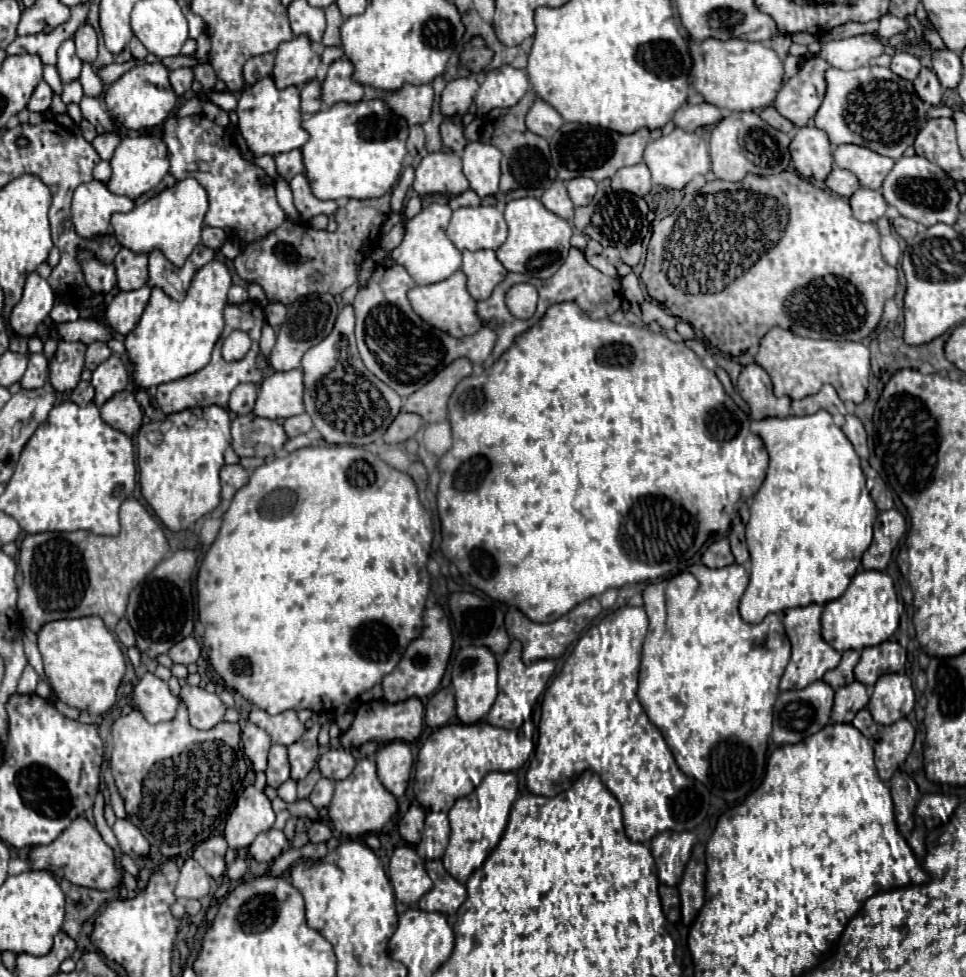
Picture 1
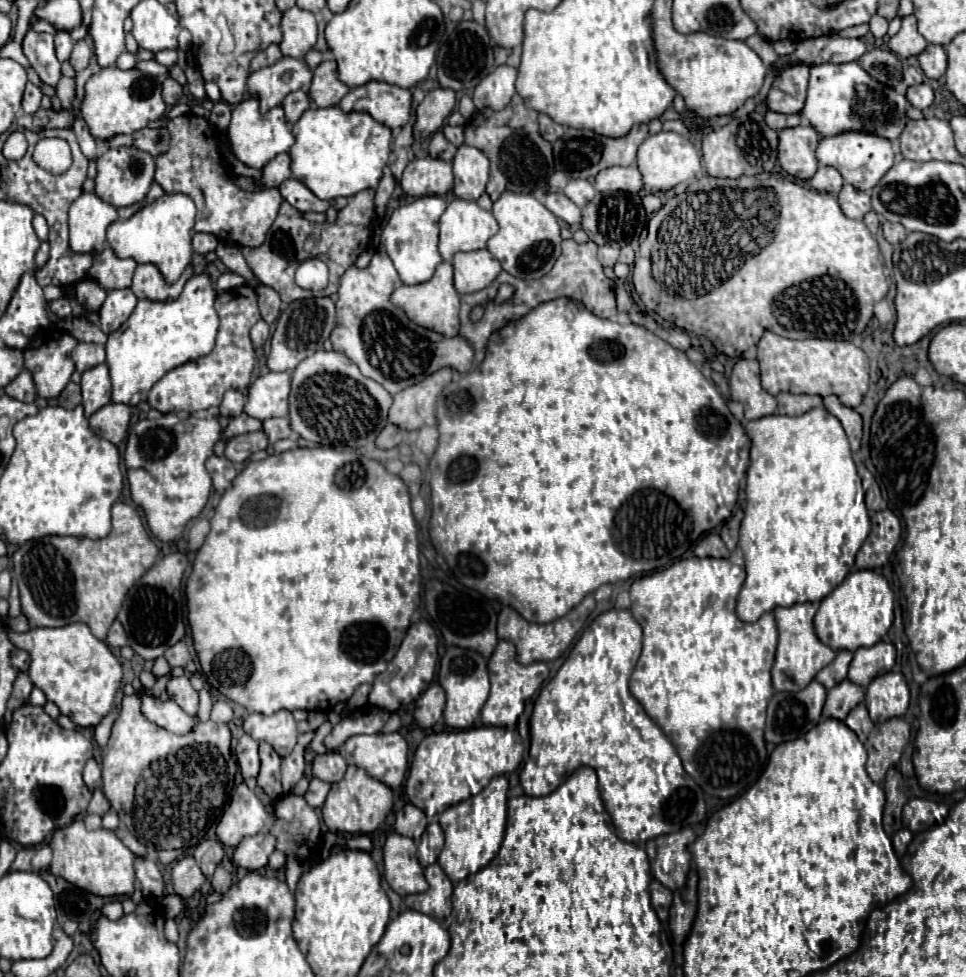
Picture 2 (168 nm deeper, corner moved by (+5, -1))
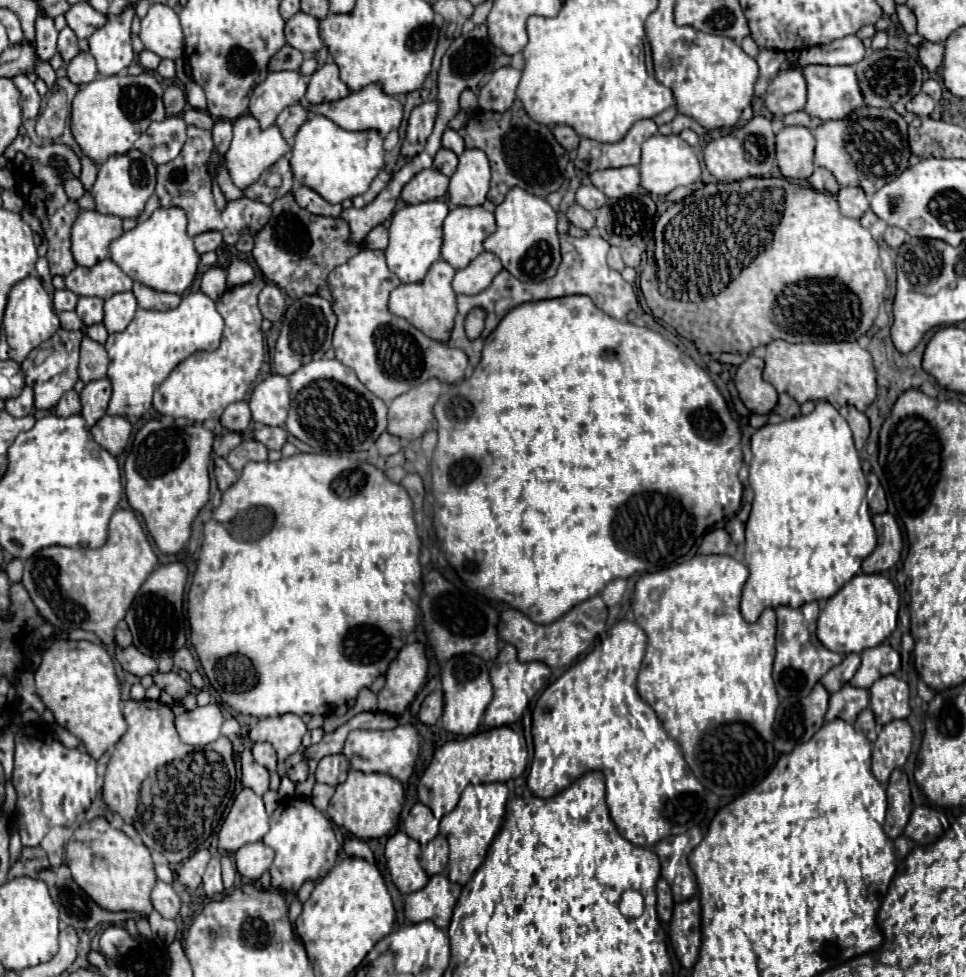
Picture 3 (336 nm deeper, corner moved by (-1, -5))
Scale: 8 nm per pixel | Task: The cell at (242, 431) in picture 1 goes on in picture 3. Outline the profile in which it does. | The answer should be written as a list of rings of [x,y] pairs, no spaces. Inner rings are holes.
[[[246,440],[238,448],[234,448],[226,460],[236,472],[240,472],[244,464],[250,460],[266,460],[266,454],[268,454],[268,448],[262,442]]]

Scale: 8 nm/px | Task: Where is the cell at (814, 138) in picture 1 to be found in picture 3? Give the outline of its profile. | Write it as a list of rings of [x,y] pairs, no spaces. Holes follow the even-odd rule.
[[[786,126],[776,134],[776,158],[786,178],[810,178],[814,172],[814,134],[804,126]]]

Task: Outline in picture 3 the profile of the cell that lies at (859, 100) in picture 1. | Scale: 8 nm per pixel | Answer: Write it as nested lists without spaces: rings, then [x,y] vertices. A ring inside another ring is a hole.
[[[808,66],[808,68],[802,68],[802,72],[808,82],[806,112],[810,116],[820,118],[822,122],[842,120],[850,112],[864,106],[864,96],[860,92],[856,70],[852,66]]]

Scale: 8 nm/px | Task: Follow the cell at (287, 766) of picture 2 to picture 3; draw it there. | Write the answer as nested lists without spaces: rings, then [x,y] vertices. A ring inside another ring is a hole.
[[[300,760],[298,764],[294,764],[294,766],[290,768],[288,776],[290,776],[290,780],[296,782],[296,784],[298,784],[298,782],[304,782],[306,776],[308,776],[308,764],[306,764],[306,760]]]

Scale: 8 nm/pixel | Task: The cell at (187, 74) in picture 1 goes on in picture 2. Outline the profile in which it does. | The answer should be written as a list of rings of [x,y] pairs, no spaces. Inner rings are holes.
[[[166,78],[162,84],[162,98],[168,106],[174,106],[182,98],[182,86],[176,80]]]

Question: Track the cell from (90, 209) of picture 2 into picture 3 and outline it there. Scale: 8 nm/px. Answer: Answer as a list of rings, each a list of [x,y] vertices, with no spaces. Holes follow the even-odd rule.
[[[84,210],[72,226],[72,256],[78,266],[94,266],[108,256],[108,244],[122,234],[122,218]]]

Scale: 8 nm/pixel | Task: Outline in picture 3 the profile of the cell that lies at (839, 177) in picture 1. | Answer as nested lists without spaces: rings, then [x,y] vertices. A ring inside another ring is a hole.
[[[816,168],[814,174],[808,178],[808,182],[820,190],[820,192],[828,192],[828,194],[838,194],[840,184],[836,182],[836,178],[832,176],[832,172],[828,172],[826,168]]]

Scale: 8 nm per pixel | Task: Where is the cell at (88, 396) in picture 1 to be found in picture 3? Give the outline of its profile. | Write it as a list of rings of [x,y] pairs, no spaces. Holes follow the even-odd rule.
[[[76,390],[66,392],[60,402],[56,404],[56,414],[58,416],[72,416],[72,414],[80,414],[82,412],[82,404],[80,404],[80,396]]]

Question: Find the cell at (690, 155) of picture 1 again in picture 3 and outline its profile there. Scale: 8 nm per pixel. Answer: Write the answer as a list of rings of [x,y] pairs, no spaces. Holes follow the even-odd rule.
[[[654,134],[642,144],[642,162],[638,168],[642,176],[642,186],[654,196],[666,196],[674,188],[690,186],[702,174],[694,148],[680,136],[662,136],[662,134]]]

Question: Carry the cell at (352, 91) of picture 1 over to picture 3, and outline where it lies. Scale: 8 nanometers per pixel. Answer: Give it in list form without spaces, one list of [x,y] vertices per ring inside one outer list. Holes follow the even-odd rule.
[[[326,62],[312,74],[306,90],[306,100],[310,104],[324,104],[346,98],[348,94],[348,86],[338,76],[338,66],[334,62]]]

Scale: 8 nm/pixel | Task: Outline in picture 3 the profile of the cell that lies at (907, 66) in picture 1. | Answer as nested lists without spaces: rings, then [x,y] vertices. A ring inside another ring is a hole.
[[[928,78],[928,80],[922,84],[922,92],[926,92],[928,96],[932,96],[934,100],[940,100],[940,96],[942,96],[942,86],[940,86],[936,80]]]

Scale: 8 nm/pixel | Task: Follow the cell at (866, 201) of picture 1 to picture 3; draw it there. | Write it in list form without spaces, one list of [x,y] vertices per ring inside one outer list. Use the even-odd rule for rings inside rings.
[[[840,188],[838,192],[838,202],[840,202],[840,210],[844,216],[848,218],[862,218],[864,212],[870,208],[870,200],[864,194],[862,188]]]

